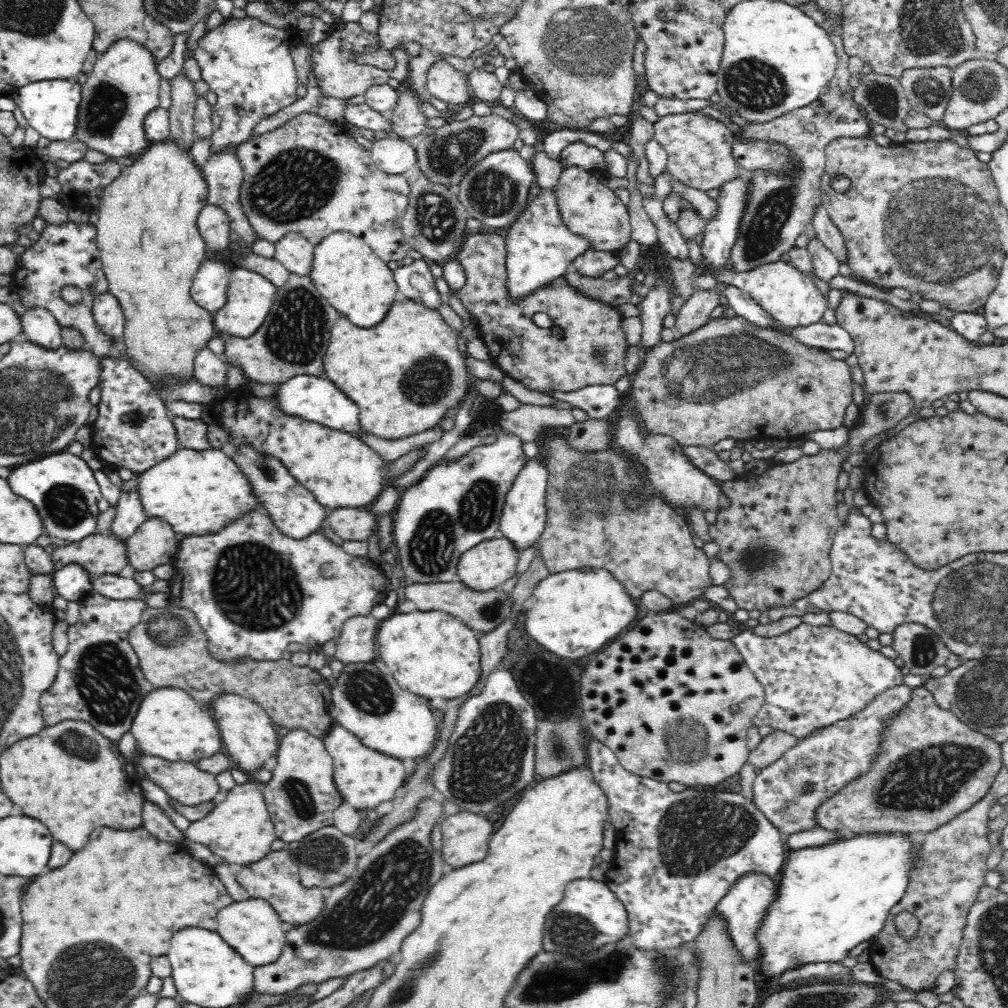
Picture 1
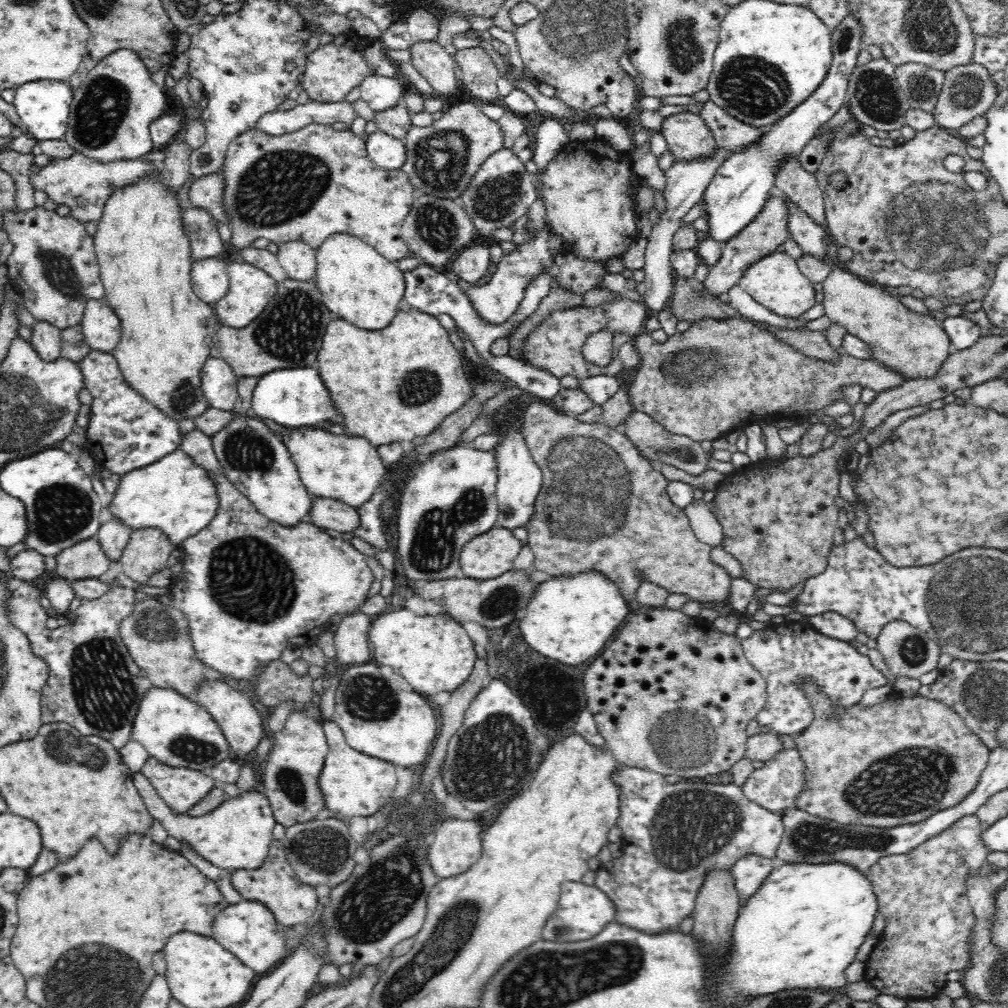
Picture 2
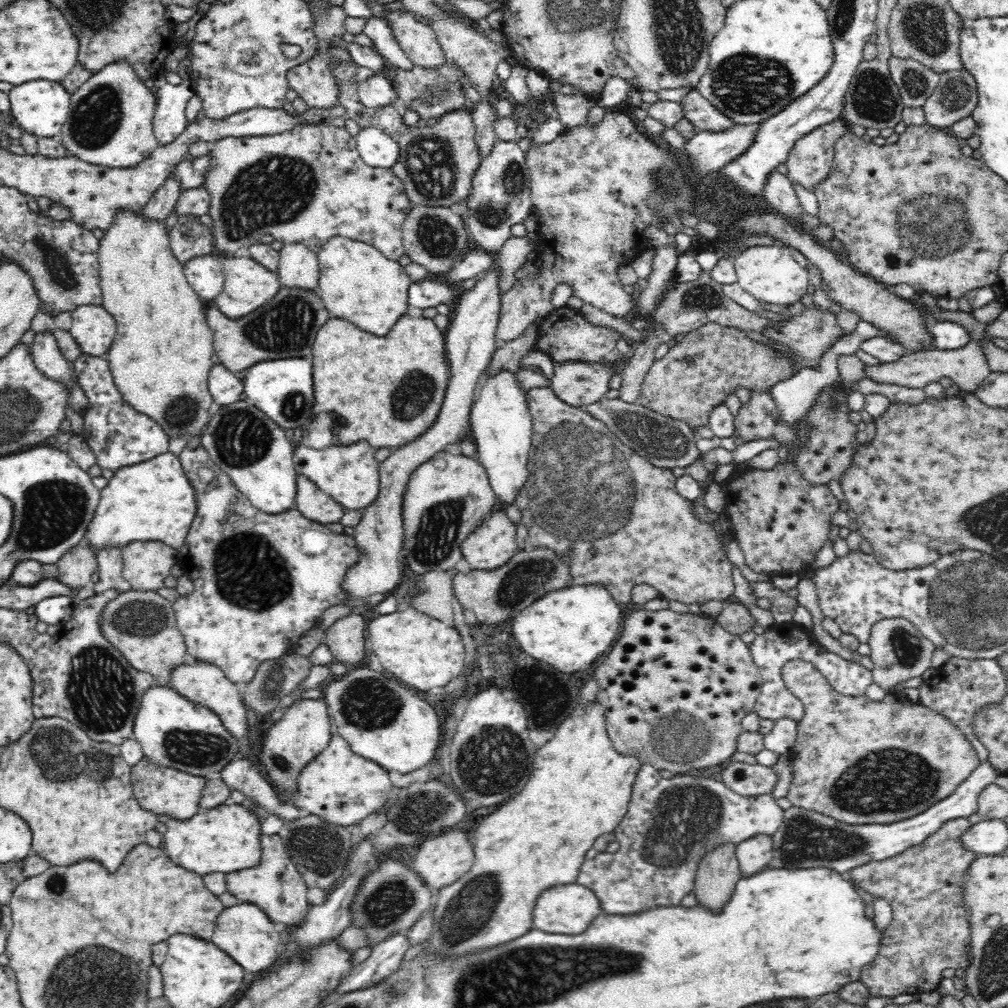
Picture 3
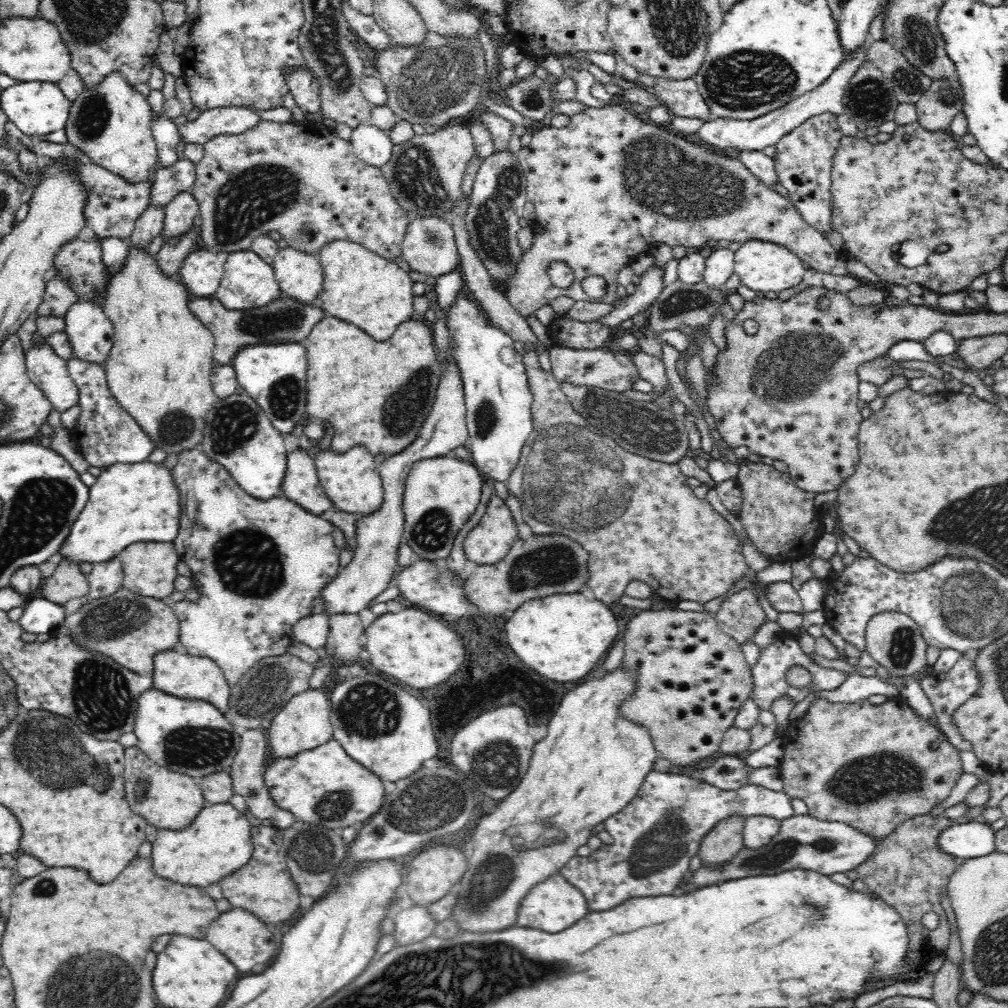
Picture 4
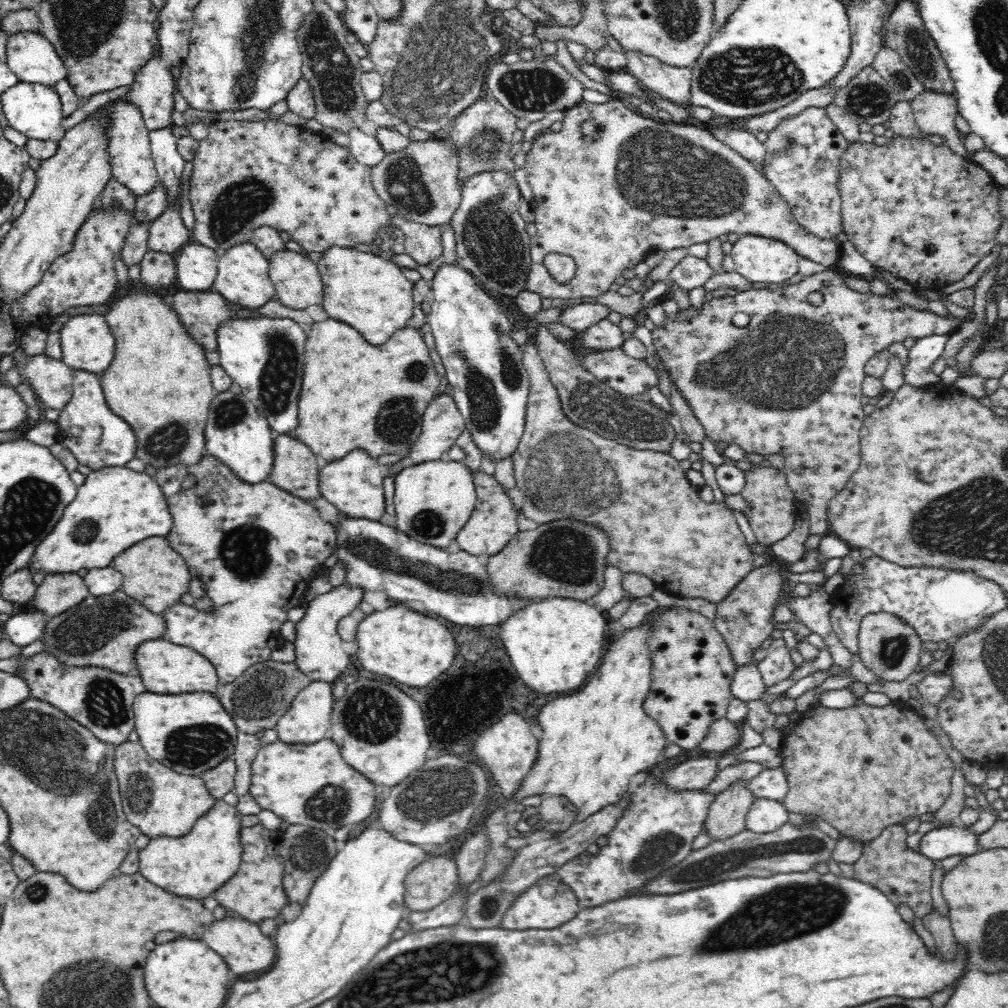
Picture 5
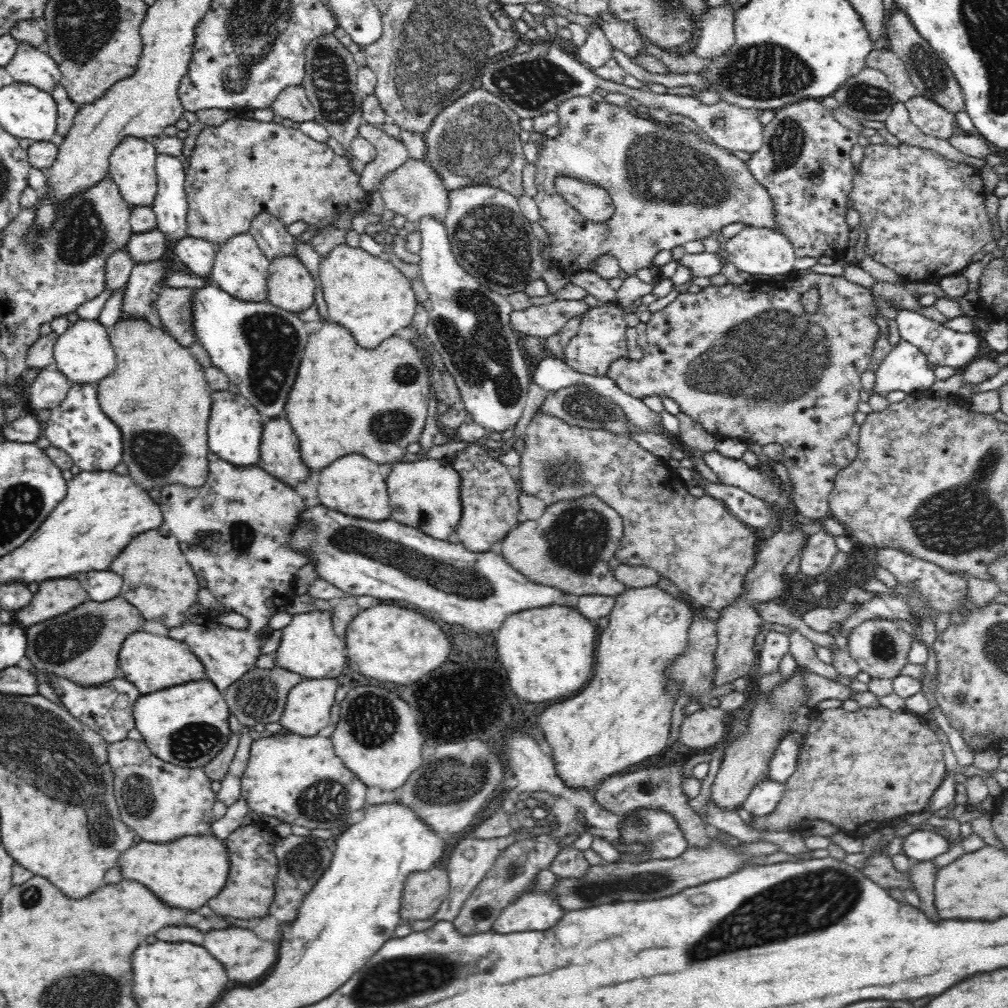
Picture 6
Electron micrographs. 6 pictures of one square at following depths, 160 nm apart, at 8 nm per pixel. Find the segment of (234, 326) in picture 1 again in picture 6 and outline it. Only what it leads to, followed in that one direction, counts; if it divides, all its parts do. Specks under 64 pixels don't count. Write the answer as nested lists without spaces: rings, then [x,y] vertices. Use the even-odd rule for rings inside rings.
[[[249,232],[236,234],[228,242],[224,242],[224,244],[217,247],[215,261],[208,278],[214,280],[224,292],[244,302],[262,302],[266,300],[268,296],[268,269],[271,259],[264,256],[255,238]]]

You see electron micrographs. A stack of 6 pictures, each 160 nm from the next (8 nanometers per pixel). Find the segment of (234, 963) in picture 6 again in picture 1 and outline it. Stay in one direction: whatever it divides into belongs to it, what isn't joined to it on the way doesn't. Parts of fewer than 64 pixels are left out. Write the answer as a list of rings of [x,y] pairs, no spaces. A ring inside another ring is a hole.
[[[250,898],[225,906],[217,914],[217,931],[226,942],[242,954],[242,958],[253,968],[272,964],[280,958],[286,942],[287,925],[282,922],[276,909],[262,898]]]

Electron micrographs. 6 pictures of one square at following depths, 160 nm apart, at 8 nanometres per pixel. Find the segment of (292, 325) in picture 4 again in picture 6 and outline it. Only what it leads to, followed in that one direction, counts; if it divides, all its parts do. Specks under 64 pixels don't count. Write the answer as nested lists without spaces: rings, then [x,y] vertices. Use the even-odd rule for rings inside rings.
[[[162,287],[154,306],[164,331],[172,335],[182,347],[197,344],[194,327],[192,327],[192,288]]]

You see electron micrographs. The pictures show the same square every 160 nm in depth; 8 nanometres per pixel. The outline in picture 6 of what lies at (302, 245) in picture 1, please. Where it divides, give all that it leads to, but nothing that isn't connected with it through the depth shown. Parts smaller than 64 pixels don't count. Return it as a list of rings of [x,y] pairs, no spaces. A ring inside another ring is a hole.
[[[296,254],[275,256],[268,269],[266,300],[291,313],[302,312],[314,303],[316,282]]]

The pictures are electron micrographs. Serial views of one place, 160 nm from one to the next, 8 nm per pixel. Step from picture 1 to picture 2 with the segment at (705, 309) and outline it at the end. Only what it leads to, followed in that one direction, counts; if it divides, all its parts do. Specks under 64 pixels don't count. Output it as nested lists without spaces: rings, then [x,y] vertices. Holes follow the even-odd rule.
[[[772,191],[768,197],[764,208],[752,219],[752,222],[740,230],[734,238],[730,238],[728,242],[722,246],[722,255],[715,265],[709,267],[709,273],[703,282],[705,290],[711,296],[719,296],[739,284],[739,278],[744,274],[744,270],[748,266],[752,266],[754,262],[758,262],[760,258],[776,252],[776,248],[780,244],[784,244],[790,238],[788,231],[788,207],[784,201],[784,195],[778,191]]]

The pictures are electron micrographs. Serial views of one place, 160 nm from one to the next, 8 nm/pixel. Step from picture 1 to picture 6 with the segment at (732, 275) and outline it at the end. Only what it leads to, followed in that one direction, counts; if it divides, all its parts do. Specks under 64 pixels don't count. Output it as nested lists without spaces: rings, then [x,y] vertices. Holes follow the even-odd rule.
[[[755,226],[743,227],[739,233],[727,240],[724,254],[739,271],[748,272],[748,274],[793,276],[795,272],[794,260],[797,256],[794,253],[794,246],[792,246],[788,236],[780,230],[756,228]]]

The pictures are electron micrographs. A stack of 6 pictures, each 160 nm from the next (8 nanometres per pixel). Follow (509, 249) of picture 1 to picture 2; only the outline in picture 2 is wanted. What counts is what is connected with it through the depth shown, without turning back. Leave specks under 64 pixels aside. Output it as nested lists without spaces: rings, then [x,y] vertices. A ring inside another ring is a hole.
[[[546,222],[546,225],[535,235],[528,237],[523,245],[518,245],[501,258],[495,273],[487,284],[476,287],[475,283],[464,282],[462,279],[459,279],[457,283],[462,286],[463,291],[472,302],[472,308],[478,311],[482,319],[488,321],[490,325],[504,324],[523,302],[524,292],[530,280],[534,280],[538,272],[553,271],[554,258],[562,252],[564,252],[562,237],[552,233]]]

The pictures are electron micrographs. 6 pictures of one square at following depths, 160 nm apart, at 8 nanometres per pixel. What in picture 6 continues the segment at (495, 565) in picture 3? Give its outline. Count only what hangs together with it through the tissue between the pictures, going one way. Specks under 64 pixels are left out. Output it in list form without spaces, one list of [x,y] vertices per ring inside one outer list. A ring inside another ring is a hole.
[[[474,441],[458,456],[446,460],[452,465],[452,469],[461,477],[462,516],[456,528],[458,540],[473,553],[484,553],[490,550],[490,546],[503,538],[518,525],[516,516],[520,513],[518,495],[521,486],[518,480],[511,476],[511,472],[504,463],[499,461],[503,450],[493,446],[488,441]]]

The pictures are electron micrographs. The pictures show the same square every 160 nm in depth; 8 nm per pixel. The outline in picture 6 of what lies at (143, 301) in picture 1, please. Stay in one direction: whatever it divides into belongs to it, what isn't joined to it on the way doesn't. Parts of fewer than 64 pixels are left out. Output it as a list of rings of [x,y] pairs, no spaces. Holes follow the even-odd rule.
[[[126,317],[115,322],[108,331],[113,350],[116,352],[117,365],[112,374],[100,380],[96,387],[102,411],[122,431],[122,461],[128,465],[128,476],[144,490],[152,490],[156,486],[166,487],[166,484],[180,484],[192,489],[203,486],[209,477],[207,424],[213,404],[212,390],[205,378],[205,369],[198,364],[188,347],[182,347],[176,342],[168,331],[162,329],[162,325],[153,326],[146,319]]]

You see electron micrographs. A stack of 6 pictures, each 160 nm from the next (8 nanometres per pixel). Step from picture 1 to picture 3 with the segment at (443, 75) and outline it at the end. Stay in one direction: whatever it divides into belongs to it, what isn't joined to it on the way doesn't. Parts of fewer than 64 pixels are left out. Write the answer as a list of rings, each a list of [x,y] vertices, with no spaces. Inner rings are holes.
[[[387,4],[389,10],[384,19],[390,23],[392,33],[402,50],[415,66],[429,68],[429,70],[440,68],[448,60],[434,29],[430,25],[420,23],[415,19],[415,14],[408,10],[392,11],[395,6],[400,4]]]

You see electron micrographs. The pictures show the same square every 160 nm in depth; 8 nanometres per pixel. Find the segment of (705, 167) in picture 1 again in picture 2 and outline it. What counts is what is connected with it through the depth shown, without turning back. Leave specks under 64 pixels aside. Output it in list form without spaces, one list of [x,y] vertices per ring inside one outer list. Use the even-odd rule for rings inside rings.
[[[683,111],[663,119],[661,136],[665,138],[668,151],[678,160],[700,160],[717,150],[712,130],[700,115]]]

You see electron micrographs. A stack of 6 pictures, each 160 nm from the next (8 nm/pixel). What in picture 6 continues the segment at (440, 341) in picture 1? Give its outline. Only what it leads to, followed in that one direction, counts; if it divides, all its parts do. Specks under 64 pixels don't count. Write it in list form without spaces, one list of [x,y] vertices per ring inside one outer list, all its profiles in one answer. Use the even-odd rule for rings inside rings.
[[[330,320],[323,321],[322,327],[308,336],[297,374],[284,417],[300,438],[302,459],[310,472],[318,472],[340,456],[354,452],[364,454],[378,464],[398,462],[408,452],[406,448],[420,440],[428,418],[431,383],[427,366],[410,339],[404,340],[396,335],[384,340],[374,350],[364,350],[344,326]]]

